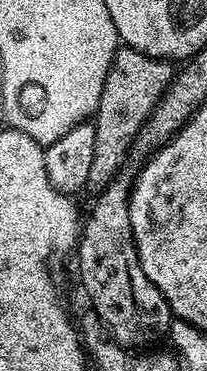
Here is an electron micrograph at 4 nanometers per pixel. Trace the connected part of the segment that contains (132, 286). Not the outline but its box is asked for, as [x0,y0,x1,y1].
[77,175,173,347]

